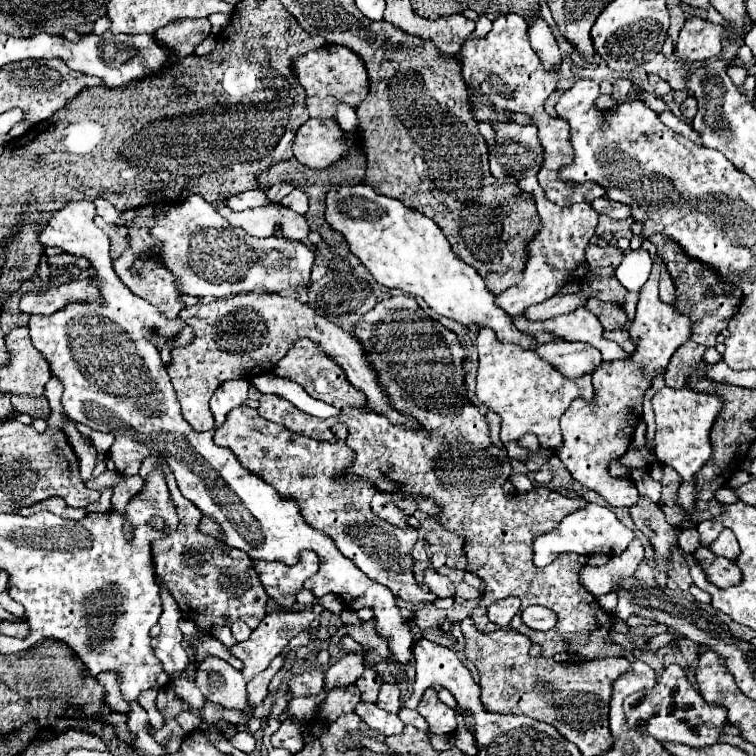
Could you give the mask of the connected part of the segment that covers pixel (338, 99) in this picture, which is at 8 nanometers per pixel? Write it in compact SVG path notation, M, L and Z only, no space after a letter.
M325 44L313 52L307 52L291 62L293 72L297 74L297 82L305 88L305 102L311 118L333 118L339 104L349 104L357 108L367 92L369 92L369 78L363 60L349 48L337 44Z

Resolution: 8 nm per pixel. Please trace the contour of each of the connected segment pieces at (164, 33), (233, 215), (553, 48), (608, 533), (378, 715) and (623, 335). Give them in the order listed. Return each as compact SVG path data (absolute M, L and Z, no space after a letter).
M185 18L179 22L171 22L169 26L157 30L153 36L157 38L157 42L161 42L161 46L169 46L169 50L173 50L169 64L175 64L181 58L191 56L195 48L209 36L209 32L211 24L207 18Z
M271 204L261 208L249 208L243 212L233 212L229 208L219 208L219 212L233 224L243 226L243 230L255 238L283 236L289 240L305 242L309 236L309 224L305 216L293 212L291 208Z
M535 18L533 24L529 26L529 40L531 40L533 50L541 58L545 70L557 70L561 66L563 58L561 58L559 46L543 18Z
M587 503L583 508L567 514L561 520L561 524L557 524L557 528L553 528L547 534L539 534L533 540L533 562L535 562L535 566L547 566L561 552L575 552L575 554L583 554L583 556L589 556L593 552L607 554L607 556L621 554L633 538L635 538L633 530L629 530L627 526L621 526L621 522L615 518L615 514L611 514L609 508L603 508L595 503Z
M359 702L355 712L361 716L361 720L371 728L371 730L377 730L381 732L383 736L395 736L395 734L401 734L403 732L403 722L399 720L397 714L391 714L391 712L385 712L381 708L377 708L375 704L365 704L365 702Z
M615 330L615 332L605 332L605 338L607 340L613 340L613 342L617 342L627 354L631 354L633 352L633 348L635 348L635 342L629 338L629 334L627 334L627 330Z

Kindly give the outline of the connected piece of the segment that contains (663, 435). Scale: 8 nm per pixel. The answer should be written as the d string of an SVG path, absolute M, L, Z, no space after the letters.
M663 388L653 396L653 410L655 410L655 456L661 464L673 466L679 476L683 478L683 484L679 488L679 504L683 510L693 510L695 506L695 474L701 470L701 466L711 458L711 442L709 442L709 430L715 422L715 416L719 414L723 402L719 396L713 394L699 394L689 388L673 390Z

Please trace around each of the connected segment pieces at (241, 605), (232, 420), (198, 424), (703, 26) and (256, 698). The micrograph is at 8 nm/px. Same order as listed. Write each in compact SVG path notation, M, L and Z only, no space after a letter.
M147 456L141 464L139 476L145 480L153 468L161 466L165 470L165 480L169 482L169 492L173 494L173 504L179 504L179 526L173 534L153 540L151 552L153 552L153 564L157 568L157 574L163 578L165 586L173 594L173 598L181 604L181 610L187 618L191 618L197 626L231 626L237 620L247 622L251 628L257 628L259 622L265 618L267 610L267 594L261 588L261 582L257 574L253 572L251 558L235 548L229 548L221 542L217 542L211 536L205 536L199 532L197 524L193 524L191 518L193 512L199 512L193 502L185 500L175 484L173 472L167 466L163 458Z
M249 406L233 408L223 426L215 430L213 442L233 450L241 466L271 484L281 498L293 498L305 522L329 534L339 552L365 572L367 578L387 586L397 598L409 604L433 602L437 598L421 590L413 576L411 550L419 538L417 530L397 528L373 514L369 502L377 490L367 482L335 482L353 462L353 450L349 450L345 442L317 442L291 434L285 426L261 418L259 412Z
M247 292L247 294L237 294L231 298L221 298L209 304L197 304L197 306L187 306L179 312L179 318L183 322L187 322L193 330L195 330L195 340L185 346L185 348L175 348L171 352L173 360L167 366L167 372L171 376L171 382L177 390L177 398L181 402L183 408L183 418L197 430L197 432L205 432L205 430L213 430L213 414L209 410L209 400L213 396L213 392L225 382L225 380L233 380L233 378L253 378L259 374L267 374L273 370L273 366L287 354L289 346L293 346L293 342L297 342L299 338L309 338L317 344L321 344L321 352L329 354L329 358L333 358L341 368L345 368L347 380L365 392L367 396L367 404L371 410L385 414L389 420L393 422L401 422L407 428L415 428L417 422L409 416L403 416L395 410L391 410L391 406L385 402L383 396L383 388L377 388L377 380L373 370L369 368L369 362L365 360L365 352L361 348L361 344L345 330L341 330L339 326L335 326L333 322L329 322L323 316L317 316L307 304L295 300L295 298L287 298L281 294L257 294L257 292Z
M691 18L683 24L679 40L675 46L675 56L679 62L701 62L717 56L721 52L721 42L725 36L723 26L715 26L701 18Z
M287 646L287 648L283 650L283 654L279 654L277 658L273 658L273 662L269 664L267 670L263 670L261 674L257 674L257 676L249 682L247 690L249 690L249 702L251 702L253 708L259 706L259 704L265 700L265 696L267 696L267 692L269 692L269 682L273 680L273 676L275 676L275 674L281 670L281 666L285 664L289 650L291 650L291 648Z

